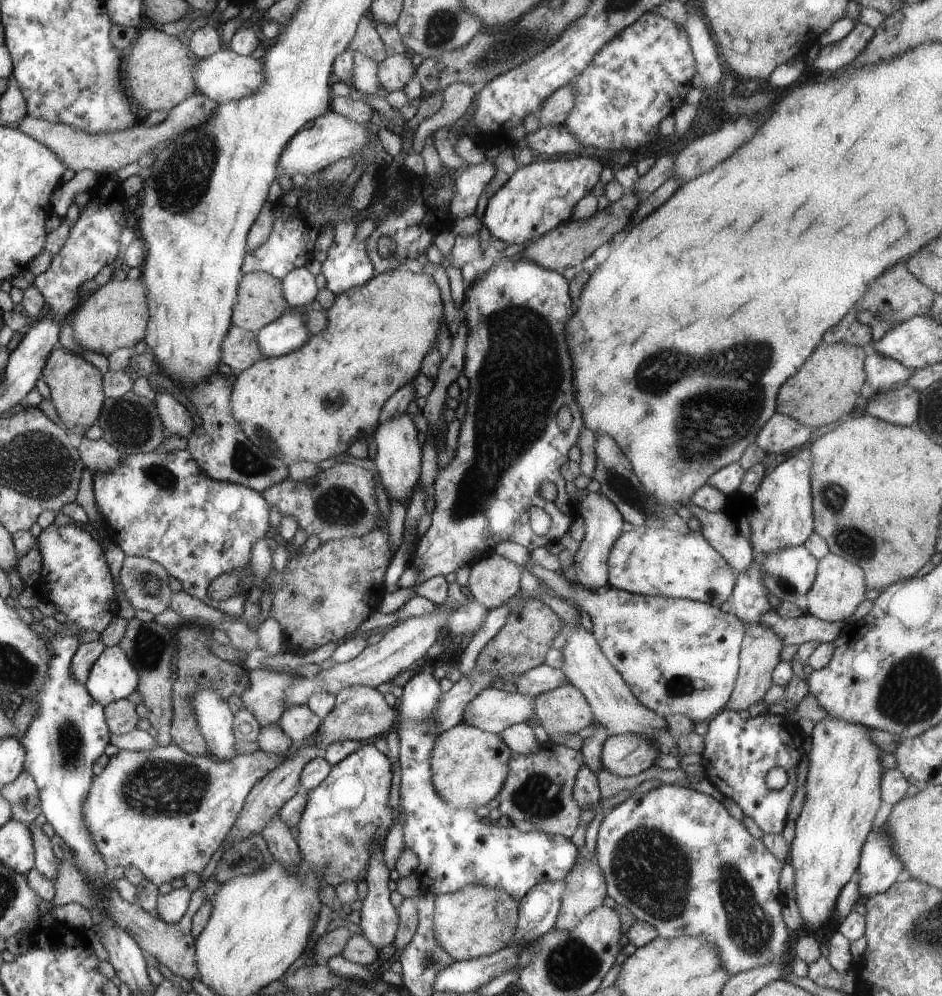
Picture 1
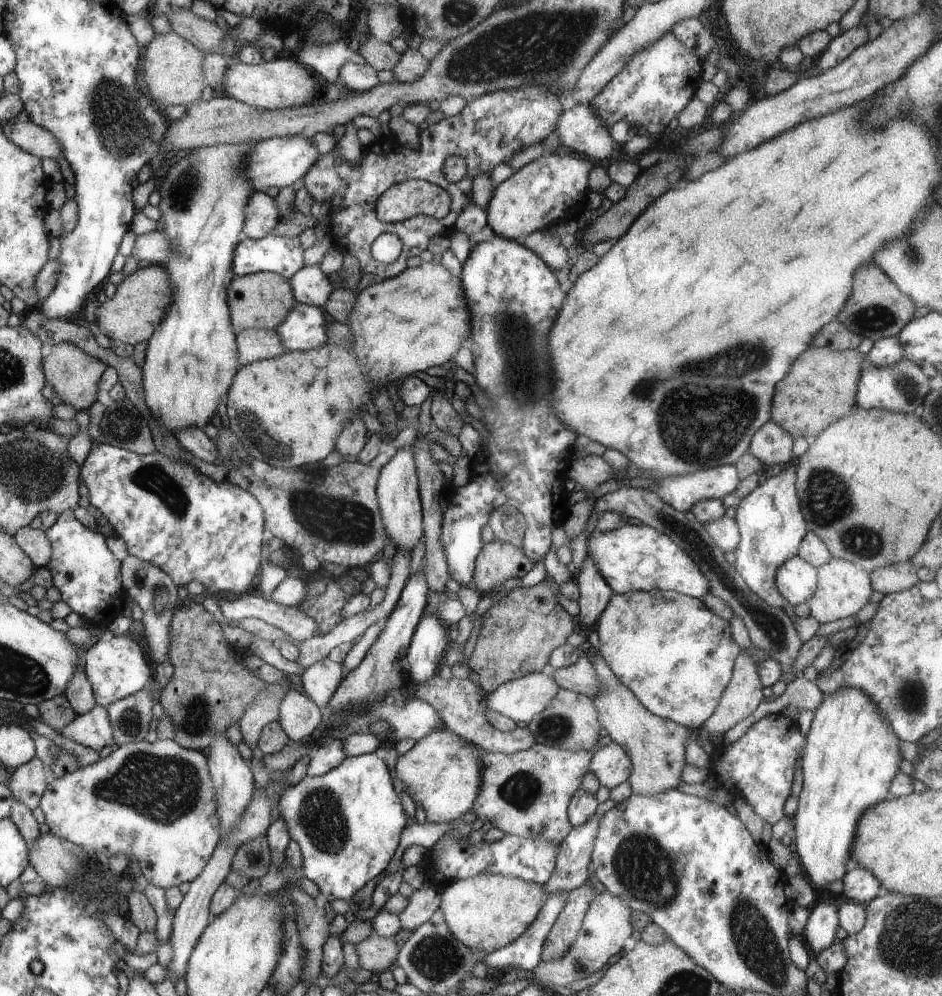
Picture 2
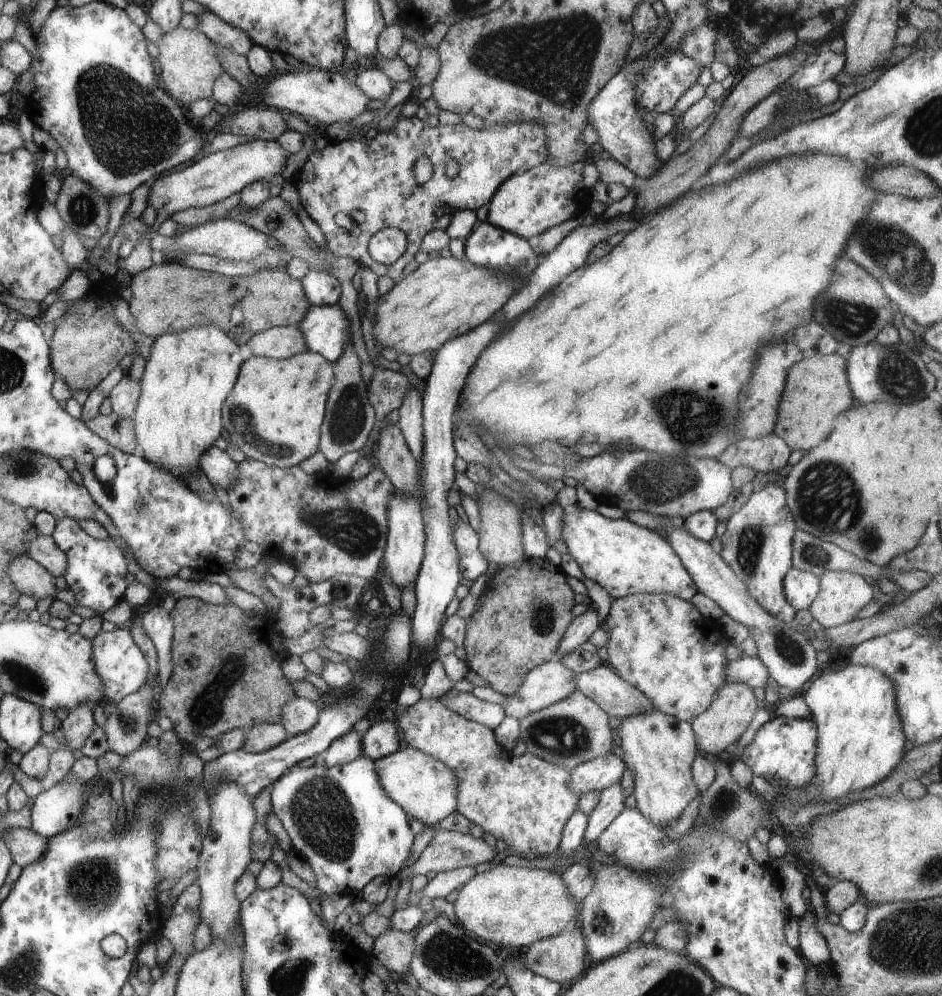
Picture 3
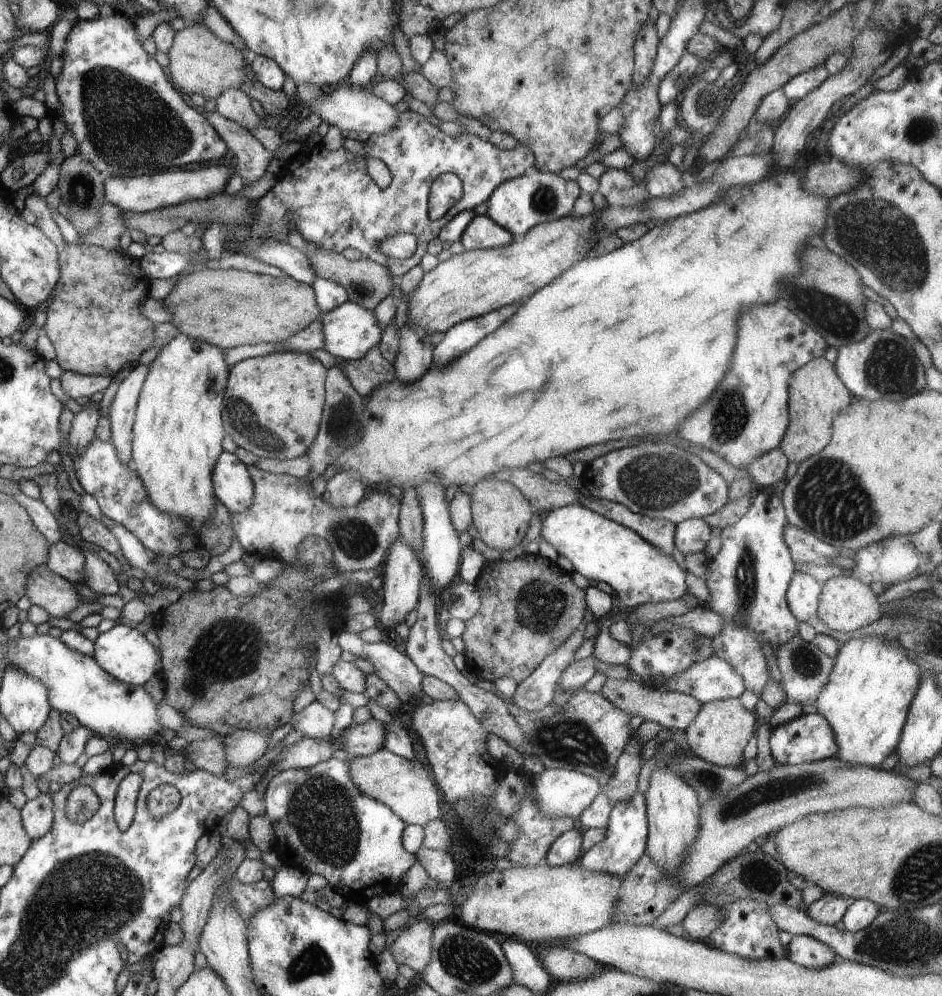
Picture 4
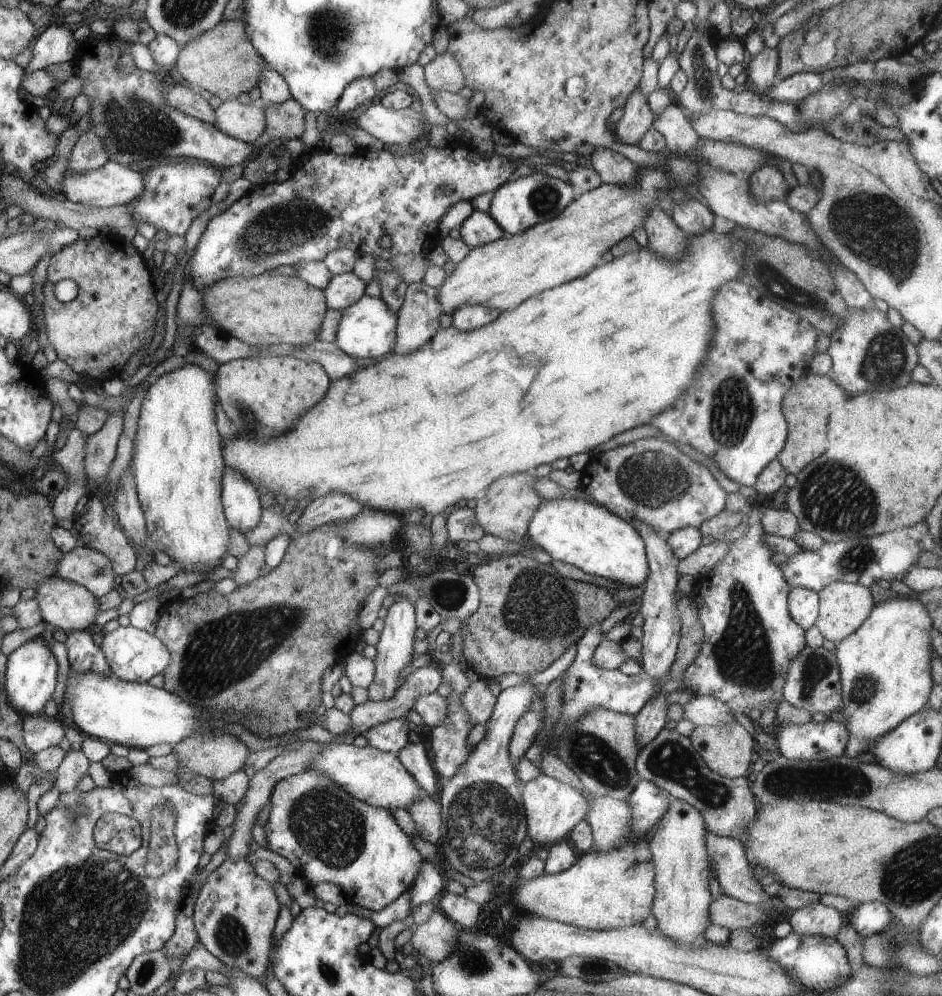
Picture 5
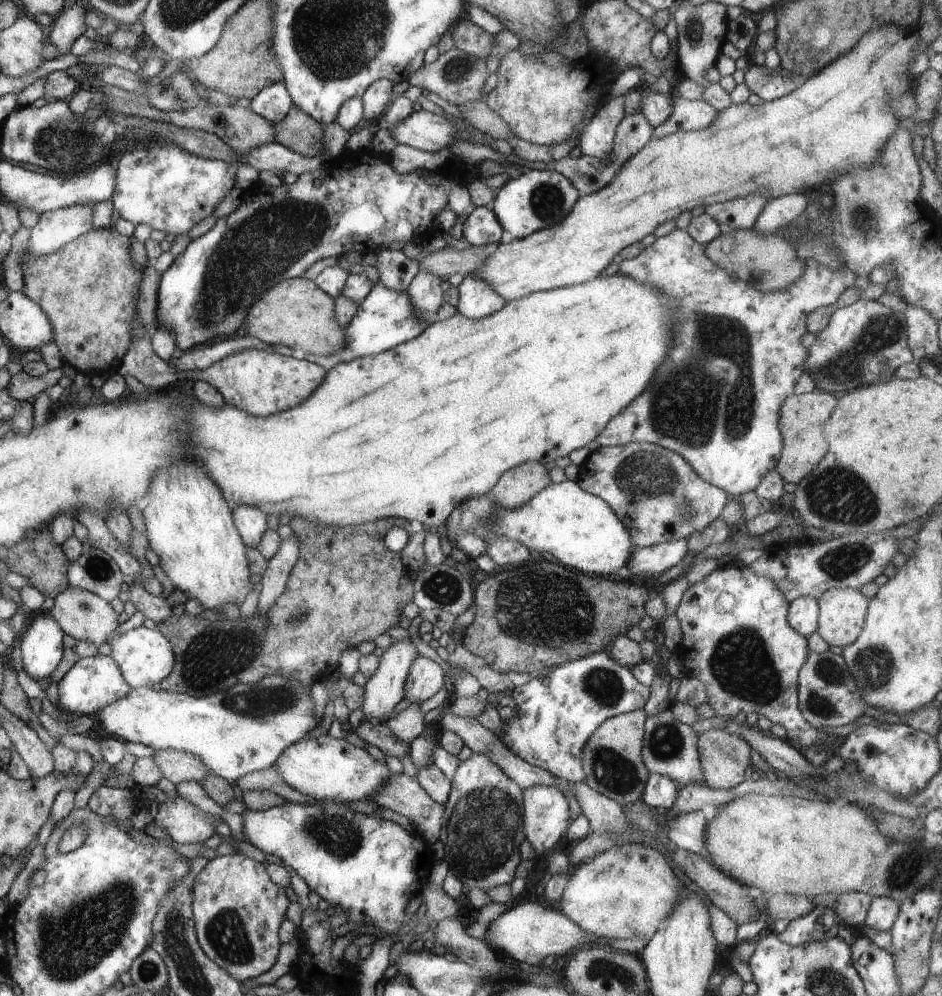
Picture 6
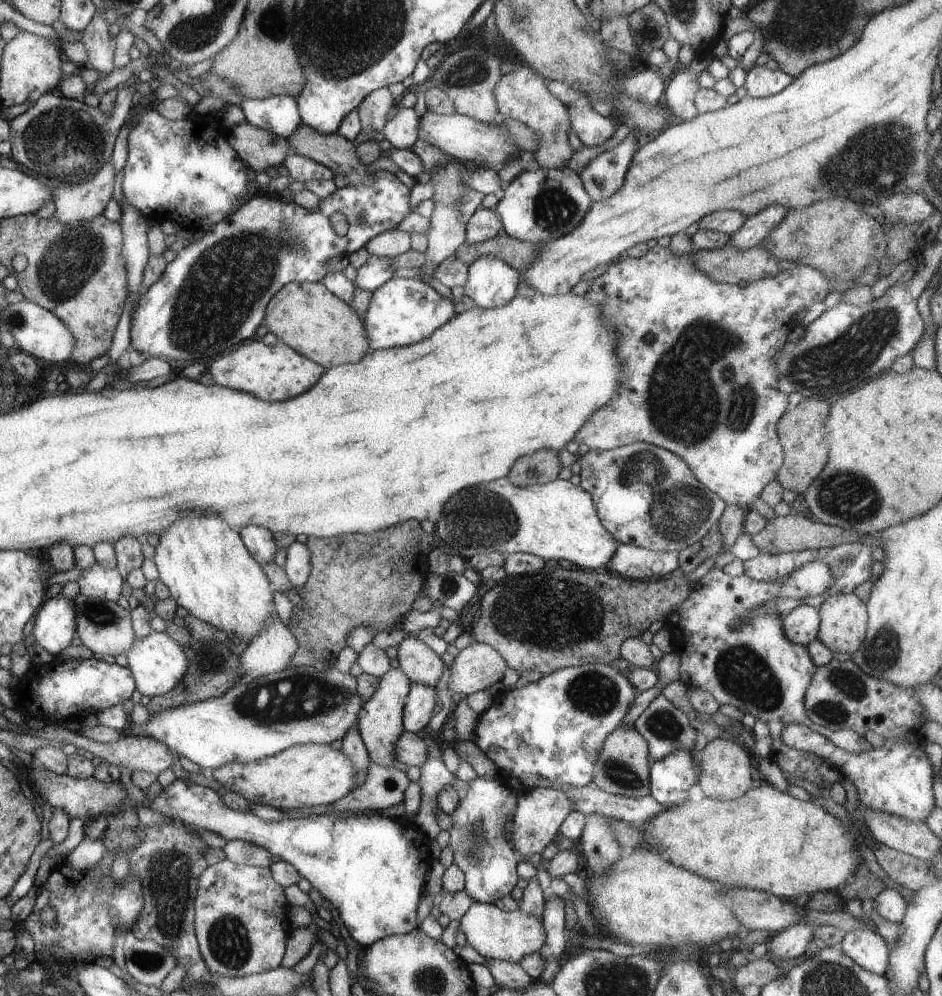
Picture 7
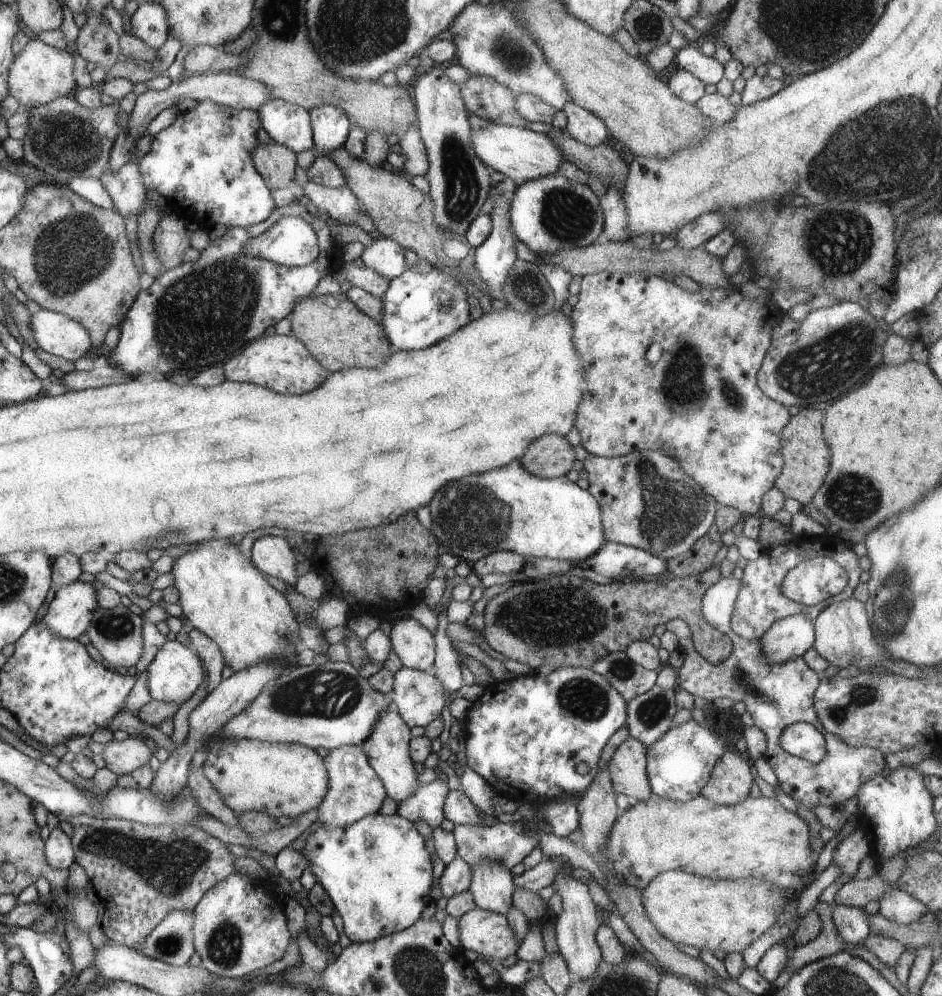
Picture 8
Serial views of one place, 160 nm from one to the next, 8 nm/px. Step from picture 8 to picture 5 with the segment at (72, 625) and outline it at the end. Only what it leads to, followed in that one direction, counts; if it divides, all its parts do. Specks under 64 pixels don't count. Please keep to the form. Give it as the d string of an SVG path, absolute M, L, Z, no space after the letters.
M40 635L7 655L6 683L4 684L7 701L23 718L26 715L43 714L46 702L56 690L58 663L48 645L48 642Z

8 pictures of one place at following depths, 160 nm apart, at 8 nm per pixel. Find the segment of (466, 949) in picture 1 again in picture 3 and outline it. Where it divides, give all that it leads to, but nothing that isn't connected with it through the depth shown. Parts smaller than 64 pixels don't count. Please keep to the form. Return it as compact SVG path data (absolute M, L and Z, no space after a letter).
M503 865L496 866L483 874L476 874L470 882L462 886L453 904L460 927L474 938L494 948L502 944L507 948L524 951L538 940L556 936L568 924L574 922L580 924L580 912L583 908L583 902L570 900L570 894L566 894L566 884L562 880L560 871L548 872L538 868Z

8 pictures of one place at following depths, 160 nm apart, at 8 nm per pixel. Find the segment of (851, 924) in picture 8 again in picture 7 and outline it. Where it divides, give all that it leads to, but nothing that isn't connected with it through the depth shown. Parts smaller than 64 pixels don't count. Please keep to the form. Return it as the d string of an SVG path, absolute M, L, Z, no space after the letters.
M856 929L847 932L840 944L841 949L862 968L885 976L889 966L889 950L878 932Z

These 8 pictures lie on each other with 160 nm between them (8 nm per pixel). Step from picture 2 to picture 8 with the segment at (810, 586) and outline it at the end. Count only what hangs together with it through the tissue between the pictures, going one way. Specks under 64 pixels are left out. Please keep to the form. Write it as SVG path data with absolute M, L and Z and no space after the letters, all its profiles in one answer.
M804 614L776 620L759 638L762 654L770 665L781 665L801 657L815 639L815 624Z

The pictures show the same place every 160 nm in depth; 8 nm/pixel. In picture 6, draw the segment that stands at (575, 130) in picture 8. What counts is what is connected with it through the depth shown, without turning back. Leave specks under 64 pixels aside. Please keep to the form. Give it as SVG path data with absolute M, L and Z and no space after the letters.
M626 95L615 97L600 107L583 128L577 146L582 155L605 159L610 154L617 126L624 116Z

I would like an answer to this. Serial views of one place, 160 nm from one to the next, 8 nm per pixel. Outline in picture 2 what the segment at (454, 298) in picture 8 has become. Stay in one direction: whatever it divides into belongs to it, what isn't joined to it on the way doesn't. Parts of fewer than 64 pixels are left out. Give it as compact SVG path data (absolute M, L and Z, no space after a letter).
M296 303L282 324L274 328L289 351L308 351L326 344L326 316L314 305Z

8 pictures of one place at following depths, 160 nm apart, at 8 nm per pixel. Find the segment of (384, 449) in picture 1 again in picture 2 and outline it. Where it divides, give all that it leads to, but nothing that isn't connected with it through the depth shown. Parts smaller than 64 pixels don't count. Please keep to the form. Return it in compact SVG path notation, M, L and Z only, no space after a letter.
M410 447L399 448L386 462L385 468L382 468L382 480L378 480L377 502L396 551L408 552L410 555L423 540L423 509L418 486L420 480L418 468L414 464L414 452Z

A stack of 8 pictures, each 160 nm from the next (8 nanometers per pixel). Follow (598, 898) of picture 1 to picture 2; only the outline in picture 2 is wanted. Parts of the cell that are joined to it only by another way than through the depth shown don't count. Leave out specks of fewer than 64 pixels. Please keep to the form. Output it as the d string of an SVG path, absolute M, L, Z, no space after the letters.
M590 881L584 882L579 888L568 894L566 904L564 904L562 912L558 914L558 918L544 942L541 962L564 956L570 950L570 944L576 940L586 912L590 908L592 900L596 898L596 894L598 892Z

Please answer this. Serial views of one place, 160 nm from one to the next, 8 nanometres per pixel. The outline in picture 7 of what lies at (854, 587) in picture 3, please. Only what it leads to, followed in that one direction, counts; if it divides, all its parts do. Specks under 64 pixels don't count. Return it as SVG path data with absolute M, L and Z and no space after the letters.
M852 593L829 596L819 609L819 631L817 639L833 653L844 652L851 656L860 648L867 633L867 604Z

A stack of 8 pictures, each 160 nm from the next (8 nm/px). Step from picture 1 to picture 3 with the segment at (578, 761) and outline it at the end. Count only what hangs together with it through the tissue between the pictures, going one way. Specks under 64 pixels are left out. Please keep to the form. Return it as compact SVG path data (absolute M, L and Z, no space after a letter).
M438 699L418 700L413 706L406 708L406 712L402 712L399 717L397 727L404 745L442 760L444 764L448 764L448 768L456 772L457 811L488 834L506 842L506 846L512 848L510 854L516 852L516 856L532 860L559 850L565 824L574 814L579 801L579 797L570 790L570 770L554 766L548 760L542 760L530 752L515 756L511 750L502 748L496 742L490 728L453 712Z

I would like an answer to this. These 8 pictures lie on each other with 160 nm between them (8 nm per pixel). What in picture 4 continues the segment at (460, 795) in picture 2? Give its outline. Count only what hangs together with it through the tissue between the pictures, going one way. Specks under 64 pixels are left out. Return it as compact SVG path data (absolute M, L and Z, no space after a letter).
M382 748L368 756L346 758L346 762L349 762L352 780L359 792L361 790L367 797L388 805L407 825L423 827L431 820L441 818L444 802L440 800L432 774L418 760L409 761Z

